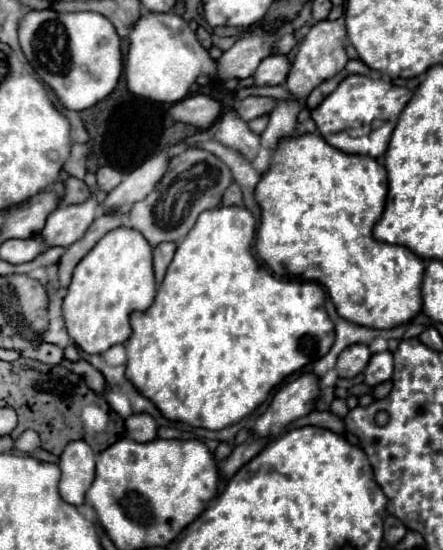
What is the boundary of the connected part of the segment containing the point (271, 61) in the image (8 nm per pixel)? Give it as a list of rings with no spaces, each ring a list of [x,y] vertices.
[[[270,55],[262,59],[254,73],[254,85],[264,87],[264,85],[280,85],[286,81],[290,71],[290,61],[286,55]]]

